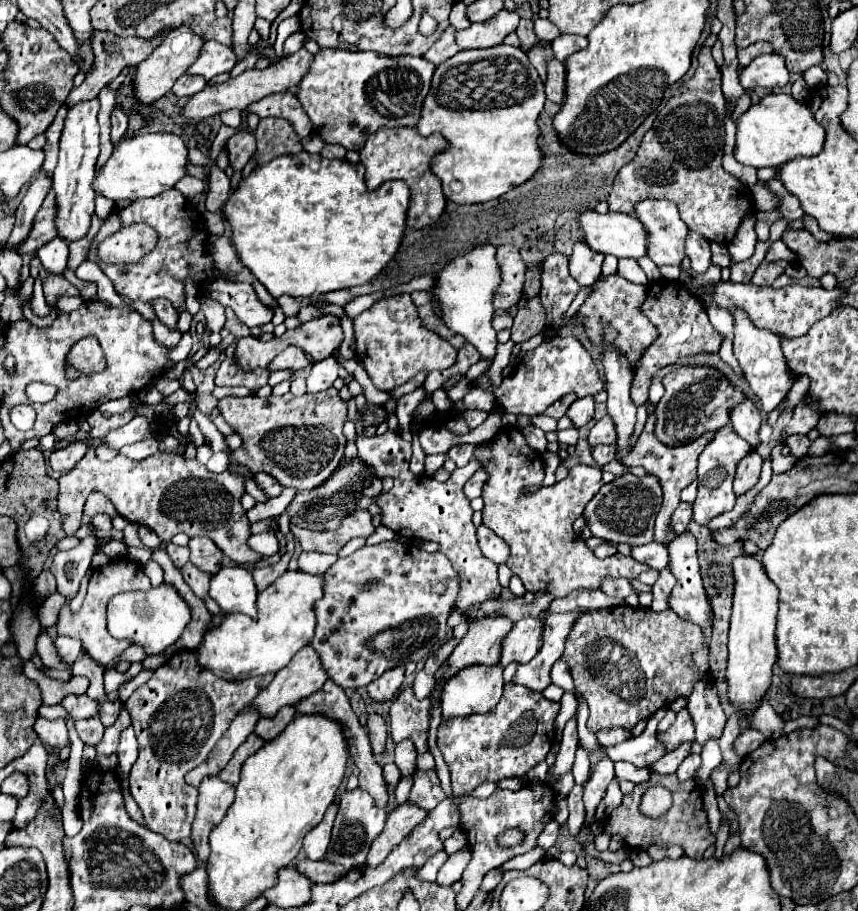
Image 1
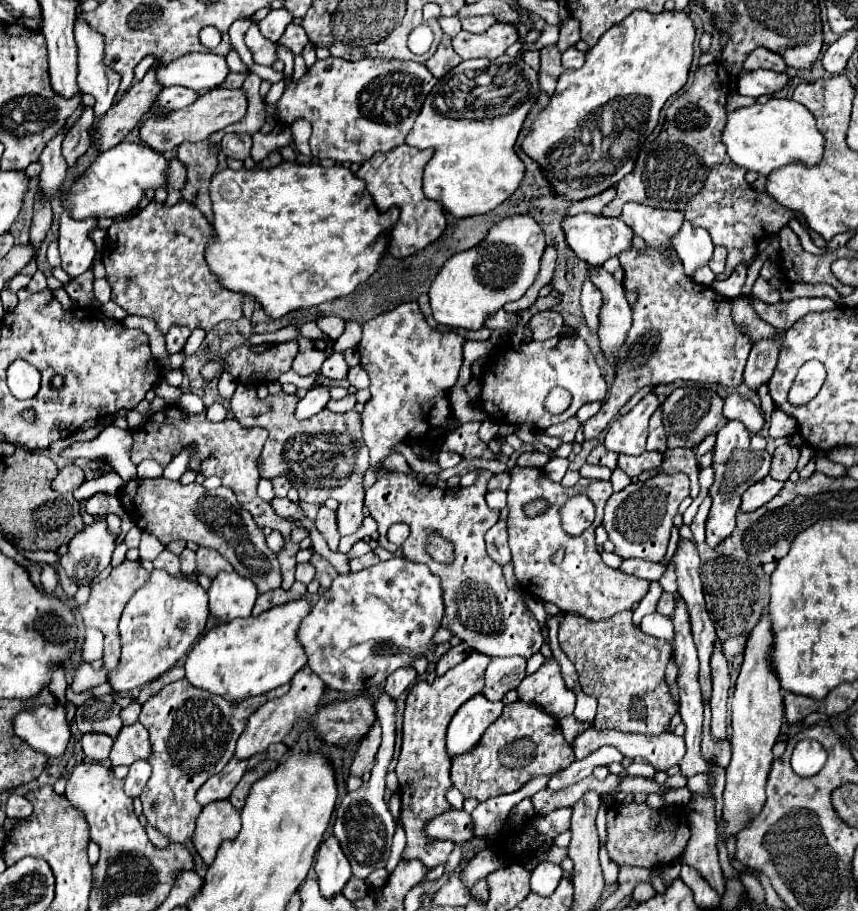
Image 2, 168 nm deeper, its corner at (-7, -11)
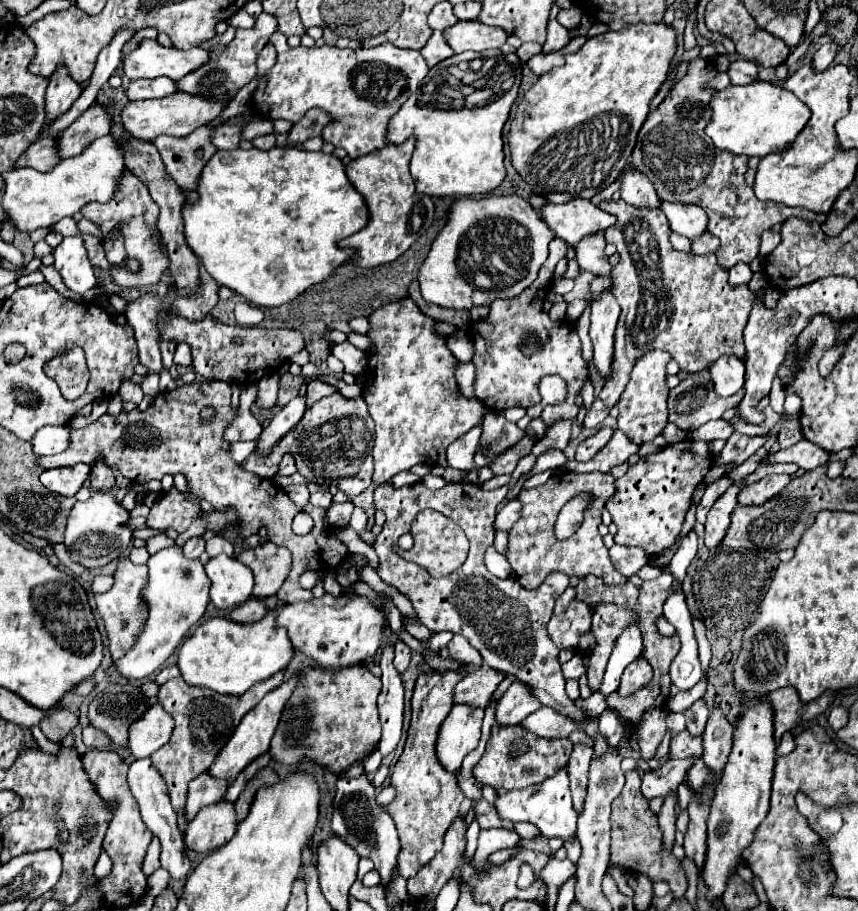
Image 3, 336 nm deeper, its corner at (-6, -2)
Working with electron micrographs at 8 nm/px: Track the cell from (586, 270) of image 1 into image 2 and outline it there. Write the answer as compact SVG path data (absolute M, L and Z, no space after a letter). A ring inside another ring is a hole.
M588 271L584 285L582 285L582 295L580 295L580 305L582 305L582 315L586 319L586 325L596 331L598 323L598 313L602 307L602 291L592 283L592 271Z

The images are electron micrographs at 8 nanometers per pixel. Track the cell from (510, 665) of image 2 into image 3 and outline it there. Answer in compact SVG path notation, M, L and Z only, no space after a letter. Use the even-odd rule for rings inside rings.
M485 666L475 668L475 674L463 676L455 688L453 688L453 702L455 704L469 704L469 706L485 706L495 692L495 688L501 684L503 674L495 674L491 670L485 670Z

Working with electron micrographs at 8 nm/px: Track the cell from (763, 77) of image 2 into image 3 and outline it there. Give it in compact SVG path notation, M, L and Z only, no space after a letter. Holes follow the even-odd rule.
M737 58L729 64L727 74L731 84L739 86L727 86L725 90L715 92L715 96L711 98L711 120L705 126L705 132L713 140L715 148L759 158L775 150L787 148L797 138L797 134L803 130L803 126L811 116L807 104L795 98L789 90L773 82L759 80L755 62Z

